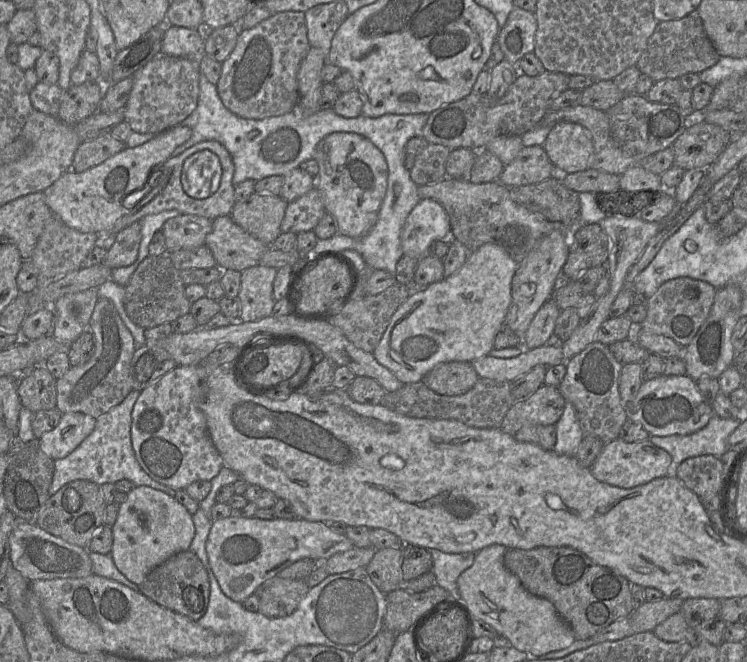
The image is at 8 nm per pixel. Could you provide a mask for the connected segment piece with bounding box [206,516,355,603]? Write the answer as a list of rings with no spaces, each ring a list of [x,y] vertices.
[[[231,516],[213,521],[206,542],[206,553],[222,592],[233,601],[242,603],[265,581],[277,576],[294,562],[311,558],[324,563],[334,554],[353,547],[354,544],[344,532],[333,530],[321,521]]]

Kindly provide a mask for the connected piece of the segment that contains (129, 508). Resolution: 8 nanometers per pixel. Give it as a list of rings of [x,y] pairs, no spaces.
[[[135,486],[128,493],[111,528],[113,561],[118,570],[137,585],[142,584],[155,567],[180,552],[188,551],[195,536],[193,515],[174,497],[148,486]]]

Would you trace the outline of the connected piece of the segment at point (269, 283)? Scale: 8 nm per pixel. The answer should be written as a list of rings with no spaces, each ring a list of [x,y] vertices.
[[[263,265],[241,271],[241,287],[237,296],[241,321],[251,322],[272,315],[275,304],[273,281],[276,273],[277,269]]]

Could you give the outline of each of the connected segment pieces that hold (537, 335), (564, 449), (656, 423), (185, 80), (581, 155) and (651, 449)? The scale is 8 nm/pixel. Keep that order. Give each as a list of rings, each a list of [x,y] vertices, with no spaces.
[[[553,298],[543,304],[525,332],[524,343],[528,349],[531,350],[546,345],[554,332],[560,311]]]
[[[565,402],[563,413],[555,423],[555,427],[556,443],[553,451],[558,455],[575,456],[584,433],[570,402]]]
[[[660,375],[644,381],[635,398],[626,406],[628,420],[640,424],[651,436],[688,435],[706,426],[713,409],[688,375]]]
[[[159,53],[132,76],[133,87],[123,108],[123,122],[135,133],[158,135],[179,125],[197,107],[200,76],[197,59]]]
[[[560,122],[553,125],[542,147],[557,174],[584,171],[592,165],[591,134],[579,124]]]
[[[615,439],[604,444],[599,456],[590,467],[590,472],[600,482],[630,489],[666,476],[671,462],[671,455],[664,449],[655,446],[649,439],[633,443]]]

